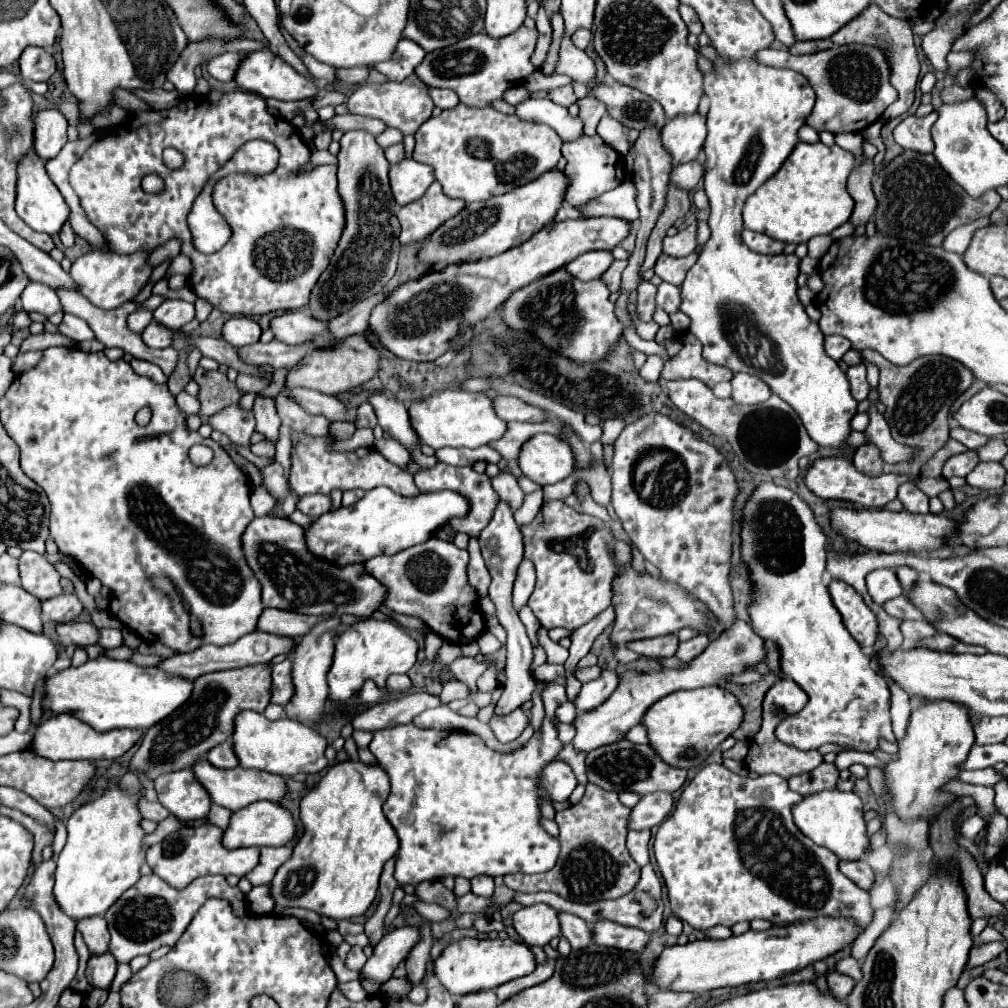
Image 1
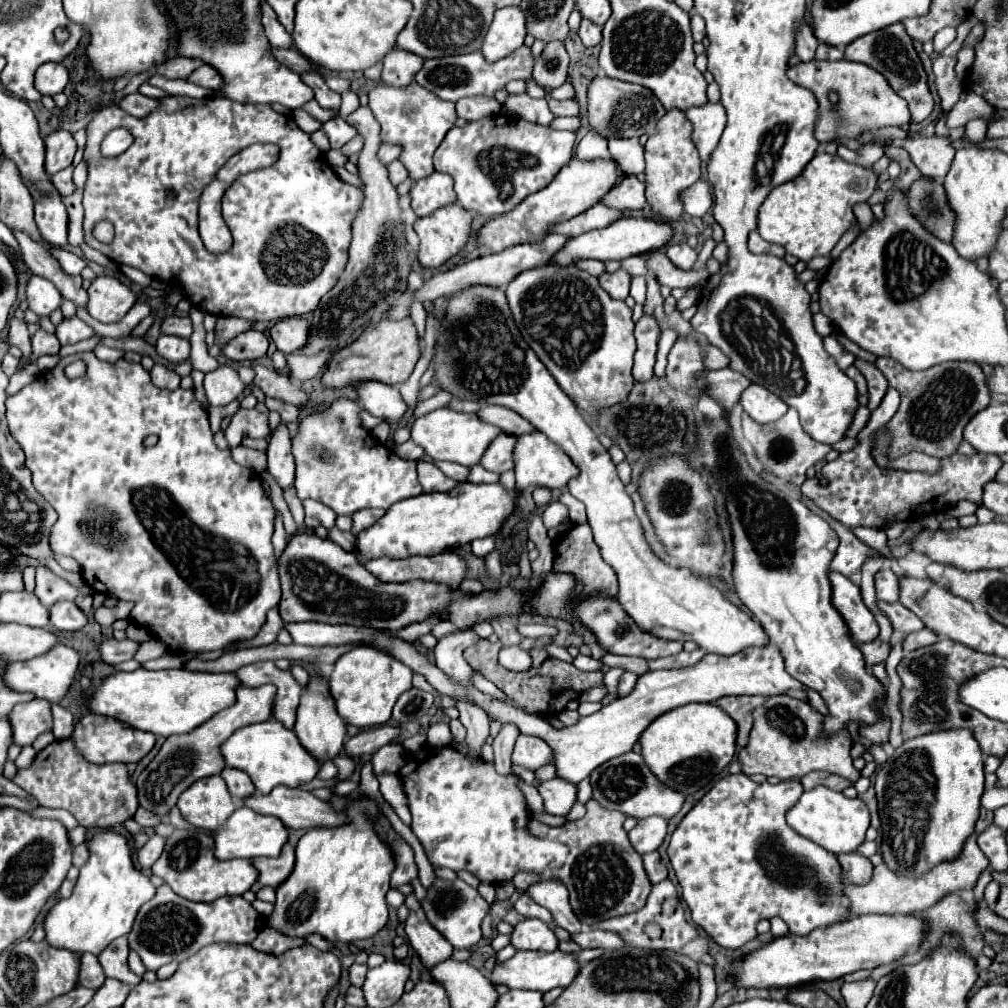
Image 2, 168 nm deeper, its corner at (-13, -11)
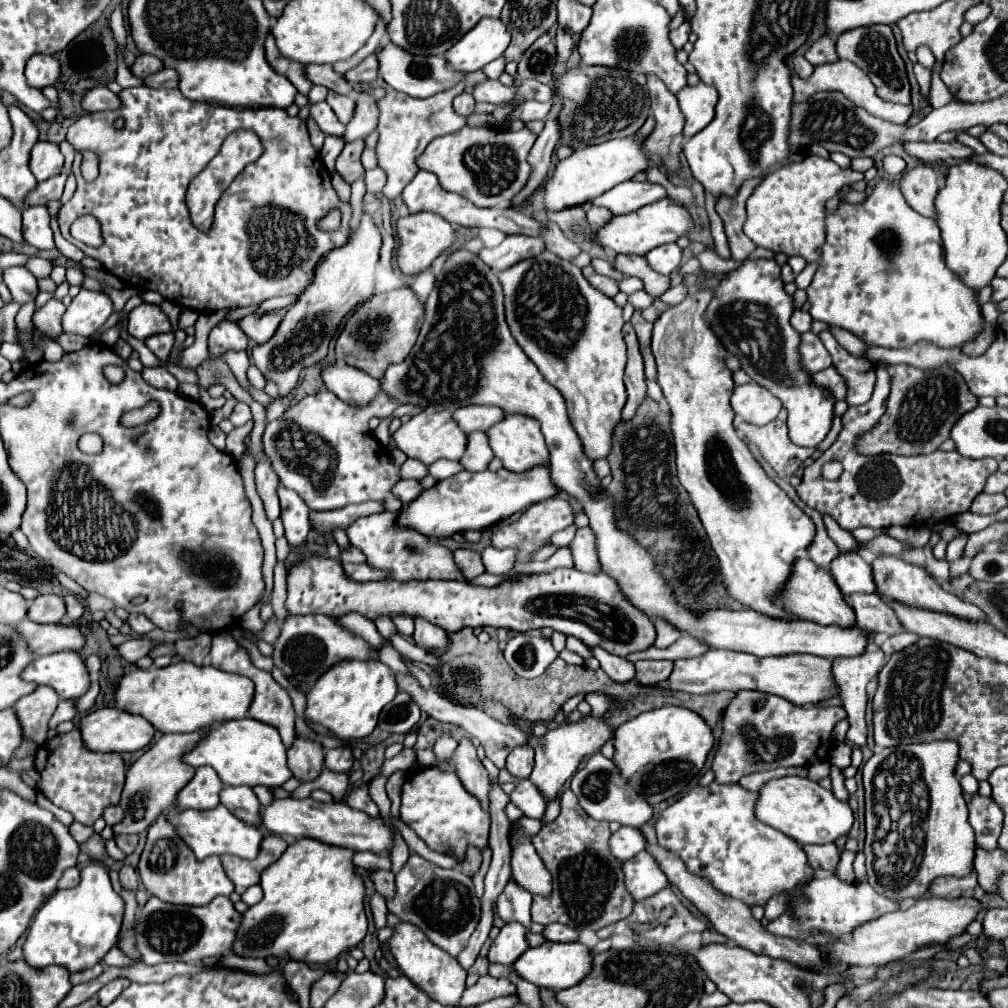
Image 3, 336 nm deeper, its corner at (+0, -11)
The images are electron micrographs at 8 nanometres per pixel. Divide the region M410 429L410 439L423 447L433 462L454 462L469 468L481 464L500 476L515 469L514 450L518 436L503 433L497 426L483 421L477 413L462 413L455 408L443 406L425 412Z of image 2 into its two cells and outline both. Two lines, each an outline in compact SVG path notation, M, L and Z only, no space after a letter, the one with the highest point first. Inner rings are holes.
M449 406L425 412L422 417L415 420L410 429L410 439L423 447L425 454L433 462L454 462L458 465L466 465L469 468L480 464L481 458L484 457L489 445L496 437L503 434L501 429L483 421L477 413L462 413L455 408L451 409Z
M508 433L496 437L481 458L482 467L500 476L505 472L514 471L514 450L517 441L518 436L508 435Z

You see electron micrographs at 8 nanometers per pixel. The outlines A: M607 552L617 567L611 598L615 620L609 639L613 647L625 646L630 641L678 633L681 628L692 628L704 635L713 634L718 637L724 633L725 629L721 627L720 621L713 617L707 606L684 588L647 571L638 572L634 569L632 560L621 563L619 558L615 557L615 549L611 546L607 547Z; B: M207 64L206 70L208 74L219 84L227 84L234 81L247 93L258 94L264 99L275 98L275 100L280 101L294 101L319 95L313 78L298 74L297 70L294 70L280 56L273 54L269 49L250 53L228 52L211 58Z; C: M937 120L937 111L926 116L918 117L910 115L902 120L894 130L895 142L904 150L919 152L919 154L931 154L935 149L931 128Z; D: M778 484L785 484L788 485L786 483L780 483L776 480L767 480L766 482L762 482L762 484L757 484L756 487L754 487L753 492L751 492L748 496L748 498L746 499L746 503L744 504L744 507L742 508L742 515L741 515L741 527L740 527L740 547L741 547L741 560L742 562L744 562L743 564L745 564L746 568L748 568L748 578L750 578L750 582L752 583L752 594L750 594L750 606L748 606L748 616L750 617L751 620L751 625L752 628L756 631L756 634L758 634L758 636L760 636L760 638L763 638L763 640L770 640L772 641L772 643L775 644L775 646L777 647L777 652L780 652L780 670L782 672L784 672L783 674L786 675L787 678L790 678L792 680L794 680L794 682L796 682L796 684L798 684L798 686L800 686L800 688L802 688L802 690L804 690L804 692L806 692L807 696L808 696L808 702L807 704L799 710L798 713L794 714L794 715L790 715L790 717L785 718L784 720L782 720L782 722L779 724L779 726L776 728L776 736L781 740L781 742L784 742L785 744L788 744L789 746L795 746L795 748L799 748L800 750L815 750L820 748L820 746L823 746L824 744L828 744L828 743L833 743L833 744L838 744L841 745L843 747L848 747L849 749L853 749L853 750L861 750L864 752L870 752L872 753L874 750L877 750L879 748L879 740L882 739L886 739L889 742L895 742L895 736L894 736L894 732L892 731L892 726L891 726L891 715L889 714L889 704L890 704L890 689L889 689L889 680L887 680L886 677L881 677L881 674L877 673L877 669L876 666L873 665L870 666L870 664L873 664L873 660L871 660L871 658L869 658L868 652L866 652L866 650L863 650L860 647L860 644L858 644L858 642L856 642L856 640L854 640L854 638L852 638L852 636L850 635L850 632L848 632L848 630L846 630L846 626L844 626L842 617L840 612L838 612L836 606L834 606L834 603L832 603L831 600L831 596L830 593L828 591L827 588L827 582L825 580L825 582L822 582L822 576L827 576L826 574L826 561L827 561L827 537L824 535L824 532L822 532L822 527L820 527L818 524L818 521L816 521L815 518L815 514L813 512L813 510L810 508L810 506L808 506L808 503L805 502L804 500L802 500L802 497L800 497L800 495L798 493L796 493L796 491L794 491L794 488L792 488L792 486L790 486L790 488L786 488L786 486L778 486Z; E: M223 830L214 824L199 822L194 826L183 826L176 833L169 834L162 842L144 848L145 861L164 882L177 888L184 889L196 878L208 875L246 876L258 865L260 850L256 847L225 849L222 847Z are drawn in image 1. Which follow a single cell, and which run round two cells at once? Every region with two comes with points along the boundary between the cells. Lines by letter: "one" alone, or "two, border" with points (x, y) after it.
A: one
B: two, border (247, 53), (239, 62), (233, 80)
C: one
D: one
E: one

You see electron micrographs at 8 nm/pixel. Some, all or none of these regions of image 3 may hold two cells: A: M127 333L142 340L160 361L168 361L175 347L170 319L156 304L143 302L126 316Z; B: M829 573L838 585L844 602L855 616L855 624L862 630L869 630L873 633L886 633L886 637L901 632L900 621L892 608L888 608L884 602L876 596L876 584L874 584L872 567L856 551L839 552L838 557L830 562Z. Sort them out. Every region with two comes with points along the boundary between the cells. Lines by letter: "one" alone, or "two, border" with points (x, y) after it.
A: two, border (172, 331), (168, 330), (152, 334), (142, 341)
B: two, border (874, 593), (852, 592), (844, 595)

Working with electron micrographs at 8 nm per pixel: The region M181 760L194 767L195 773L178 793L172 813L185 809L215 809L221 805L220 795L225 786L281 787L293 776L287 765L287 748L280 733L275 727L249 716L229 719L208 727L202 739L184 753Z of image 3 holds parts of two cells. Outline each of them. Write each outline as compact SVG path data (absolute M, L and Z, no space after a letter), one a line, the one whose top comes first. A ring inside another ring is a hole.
M249 716L208 727L202 739L184 753L181 760L194 768L212 767L224 786L281 787L293 776L287 765L287 748L280 733L275 727Z
M210 766L195 768L194 777L178 793L172 813L185 809L209 810L221 805L221 792L225 786Z

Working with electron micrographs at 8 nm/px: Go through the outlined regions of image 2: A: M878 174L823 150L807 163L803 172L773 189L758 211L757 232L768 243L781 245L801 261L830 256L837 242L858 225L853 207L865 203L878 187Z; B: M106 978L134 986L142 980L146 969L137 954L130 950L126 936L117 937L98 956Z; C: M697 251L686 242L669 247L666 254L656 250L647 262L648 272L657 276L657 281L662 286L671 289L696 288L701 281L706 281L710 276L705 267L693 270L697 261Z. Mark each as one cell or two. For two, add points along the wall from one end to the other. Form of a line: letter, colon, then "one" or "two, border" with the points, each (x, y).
A: one
B: two, border (130, 950), (127, 955), (127, 966), (141, 978)
C: two, border (666, 254), (679, 268), (692, 270)

